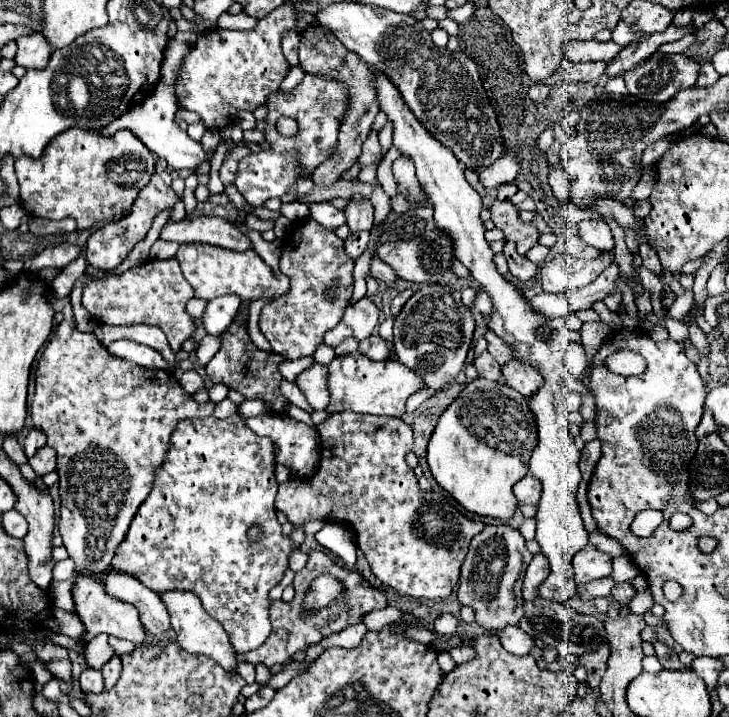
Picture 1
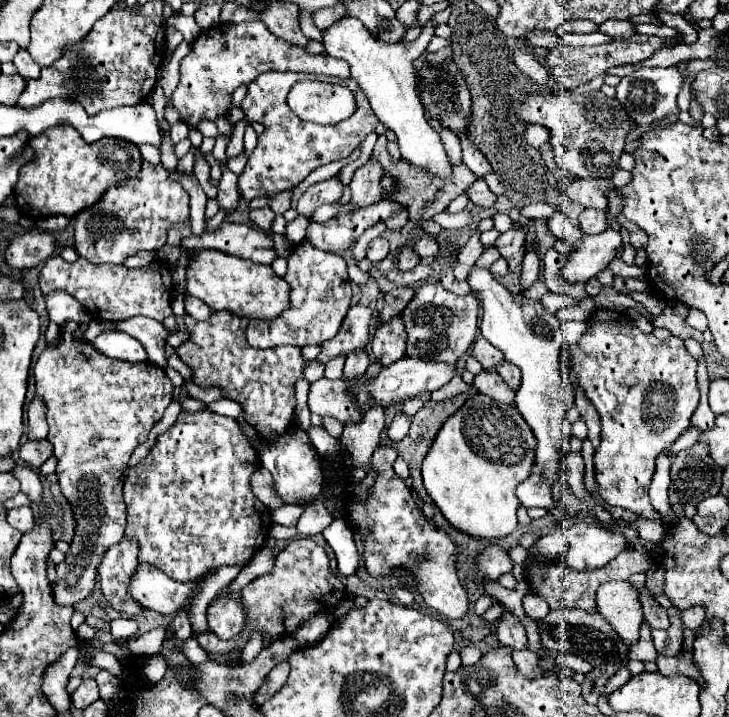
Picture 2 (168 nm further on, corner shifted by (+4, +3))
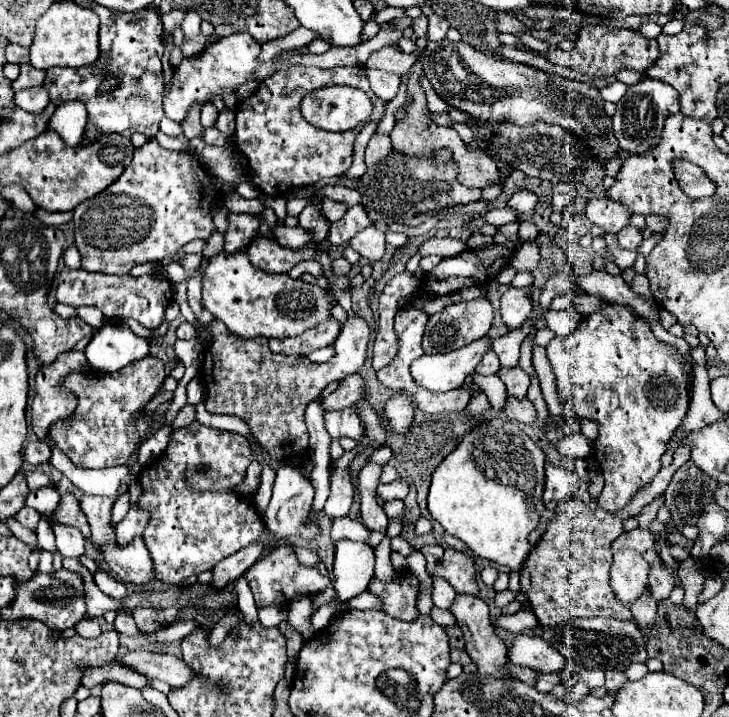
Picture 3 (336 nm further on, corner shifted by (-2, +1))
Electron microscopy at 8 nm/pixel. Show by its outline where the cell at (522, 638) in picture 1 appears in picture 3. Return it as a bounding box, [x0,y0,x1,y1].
[536,674,560,692]

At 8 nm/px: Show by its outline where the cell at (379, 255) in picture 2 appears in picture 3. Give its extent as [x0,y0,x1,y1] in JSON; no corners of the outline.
[350,226,386,262]

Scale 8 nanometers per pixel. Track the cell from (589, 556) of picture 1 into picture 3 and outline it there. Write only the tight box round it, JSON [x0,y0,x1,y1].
[612,528,656,554]

